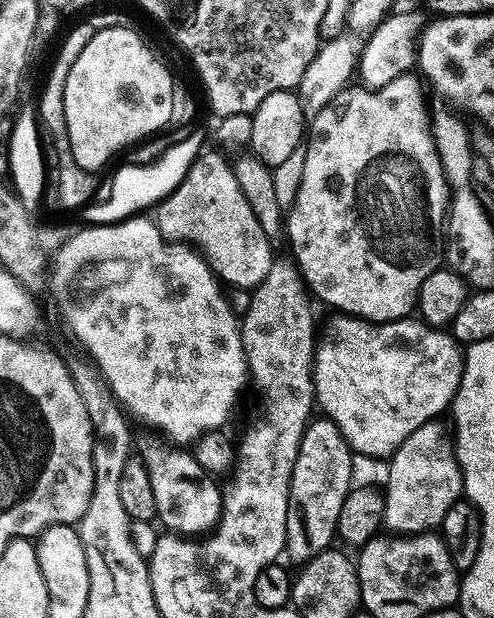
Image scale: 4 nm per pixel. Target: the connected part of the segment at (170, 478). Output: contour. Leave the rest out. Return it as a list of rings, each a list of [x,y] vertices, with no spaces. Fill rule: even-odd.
[[[148,445],[142,452],[144,466],[150,475],[150,485],[154,490],[154,507],[159,524],[165,525],[167,532],[172,535],[183,535],[185,538],[195,538],[195,533],[208,535],[220,524],[220,514],[224,512],[224,499],[221,486],[216,486],[217,478],[206,472],[191,452],[180,450],[176,447],[163,449],[160,445]]]

